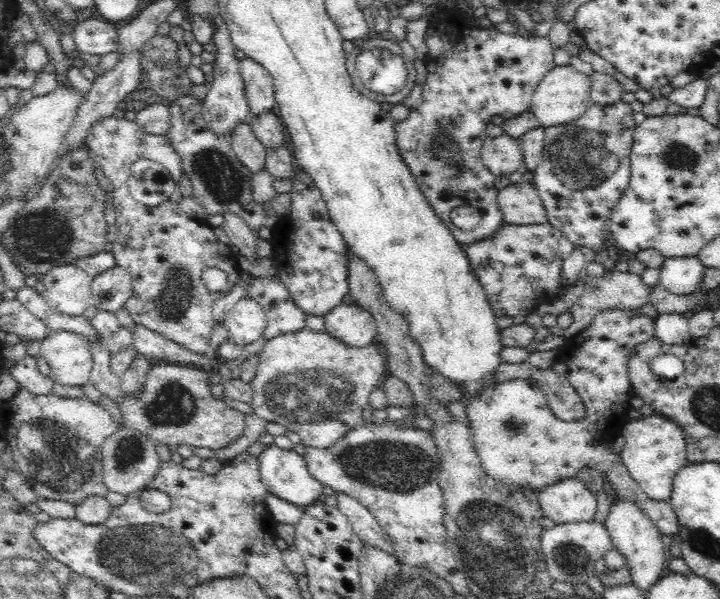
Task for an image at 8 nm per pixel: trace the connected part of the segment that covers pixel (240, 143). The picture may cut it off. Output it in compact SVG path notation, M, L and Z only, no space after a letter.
M248 121L236 124L228 136L232 150L250 172L265 168L266 148L256 138Z

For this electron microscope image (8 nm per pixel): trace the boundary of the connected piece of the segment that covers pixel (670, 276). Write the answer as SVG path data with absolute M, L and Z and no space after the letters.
M696 256L665 258L658 268L657 284L678 296L693 294L700 282L702 268L702 263Z

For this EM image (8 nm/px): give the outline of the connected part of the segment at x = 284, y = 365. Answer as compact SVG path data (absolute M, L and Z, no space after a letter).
M304 327L301 331L295 333L281 334L280 336L268 339L265 342L263 349L257 354L258 364L254 378L250 382L250 387L253 391L252 408L256 411L256 416L263 418L268 423L276 423L283 426L290 432L296 433L301 442L305 446L312 446L316 449L326 449L332 446L337 440L344 437L350 430L353 430L360 422L362 422L362 411L369 404L369 397L372 390L376 387L383 388L383 381L387 377L384 364L384 356L376 342L364 348L352 348L348 345L334 339L332 335L324 331L313 332L309 327Z

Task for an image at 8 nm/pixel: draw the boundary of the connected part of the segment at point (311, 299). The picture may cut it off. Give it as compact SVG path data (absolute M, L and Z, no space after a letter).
M304 170L295 174L292 179L294 190L291 208L271 229L271 239L265 249L277 264L282 284L285 284L296 306L307 315L324 316L336 306L340 306L344 302L344 296L349 293L347 258L350 251L337 226L332 222L327 204L322 199L314 179Z

